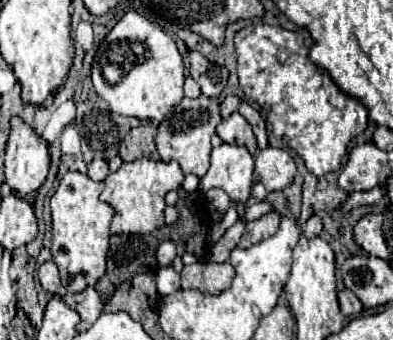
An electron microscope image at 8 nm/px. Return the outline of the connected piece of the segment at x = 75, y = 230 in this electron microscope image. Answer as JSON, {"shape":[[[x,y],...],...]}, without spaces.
{"shape":[[[70,171],[60,179],[56,193],[50,199],[52,209],[52,257],[58,265],[62,285],[70,293],[80,293],[86,287],[94,287],[106,271],[110,219],[114,209],[108,203],[100,203],[104,183],[94,183],[88,175]]]}

